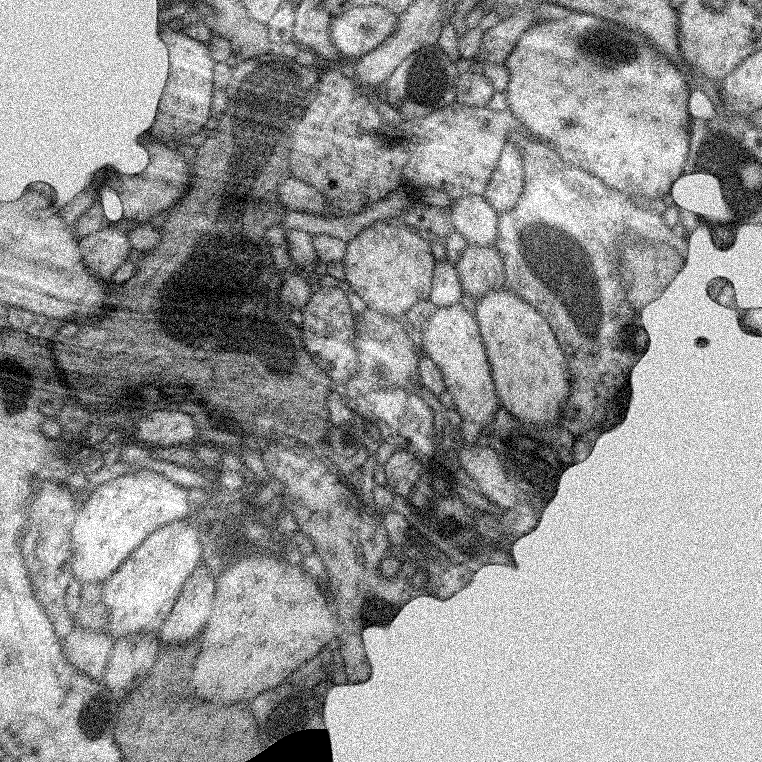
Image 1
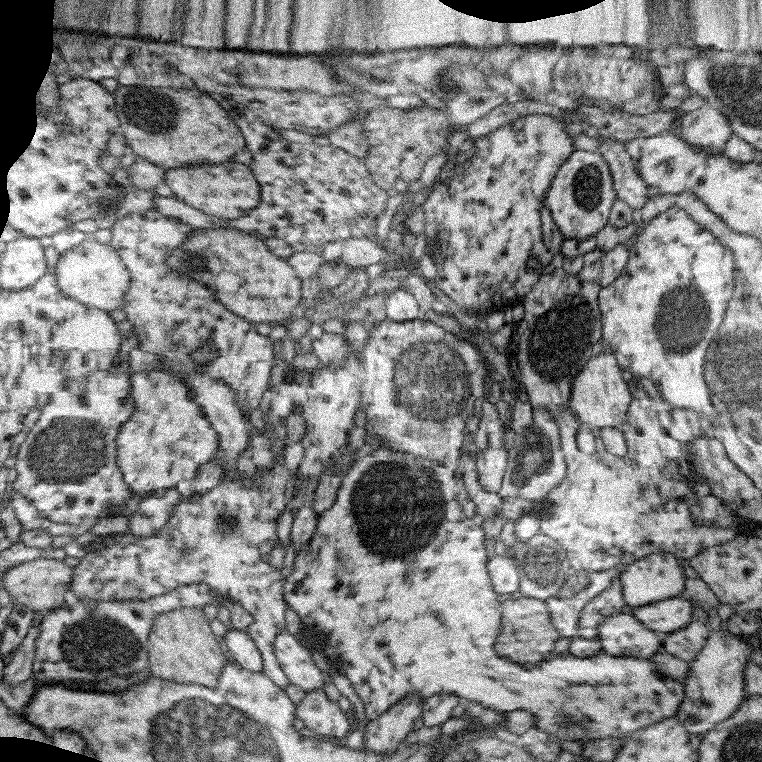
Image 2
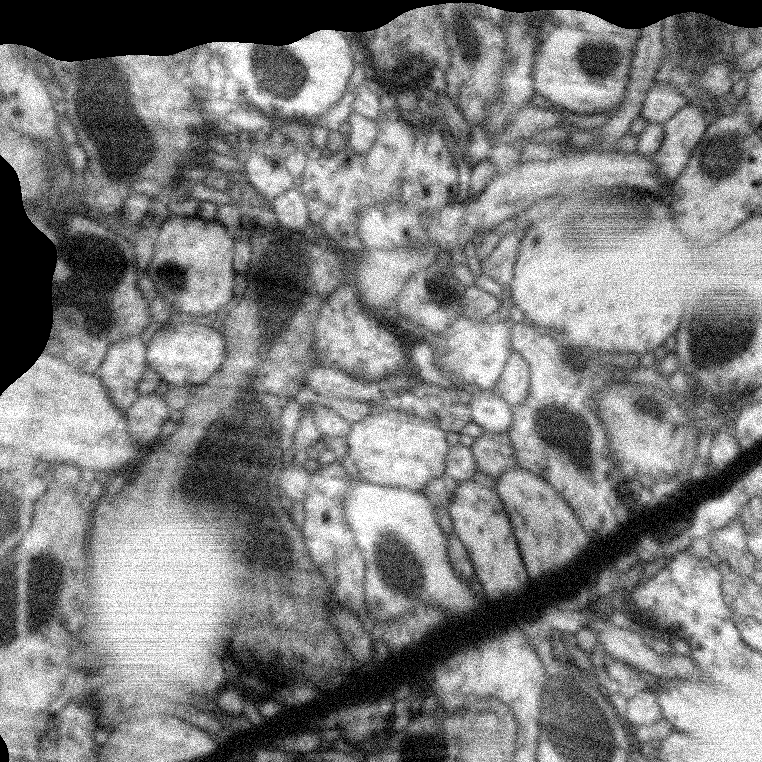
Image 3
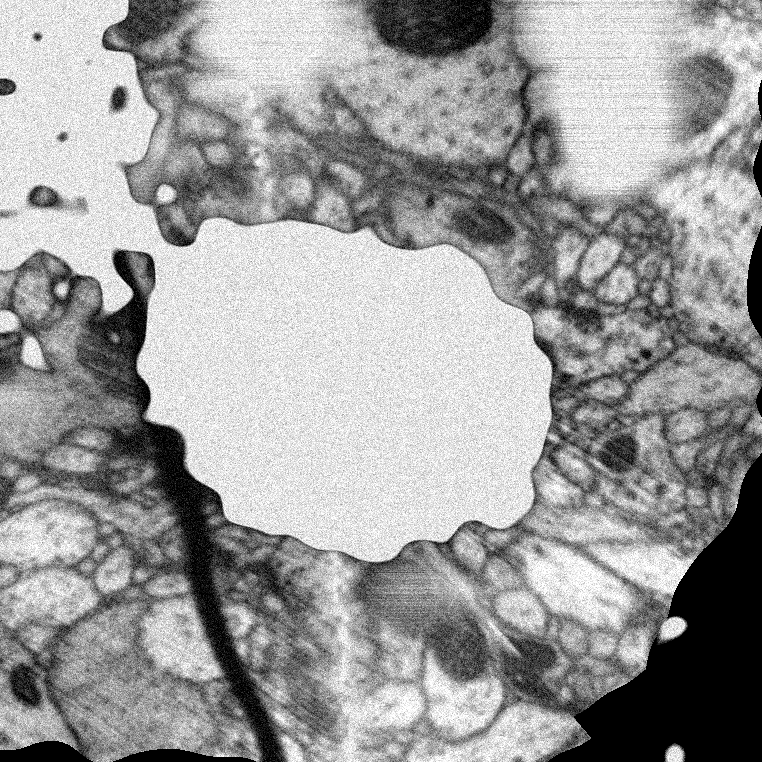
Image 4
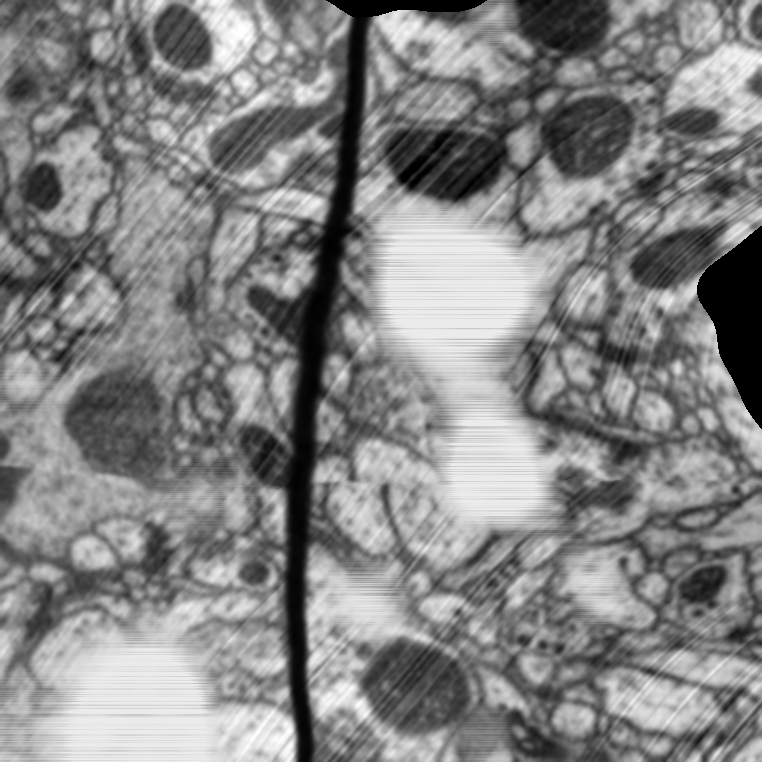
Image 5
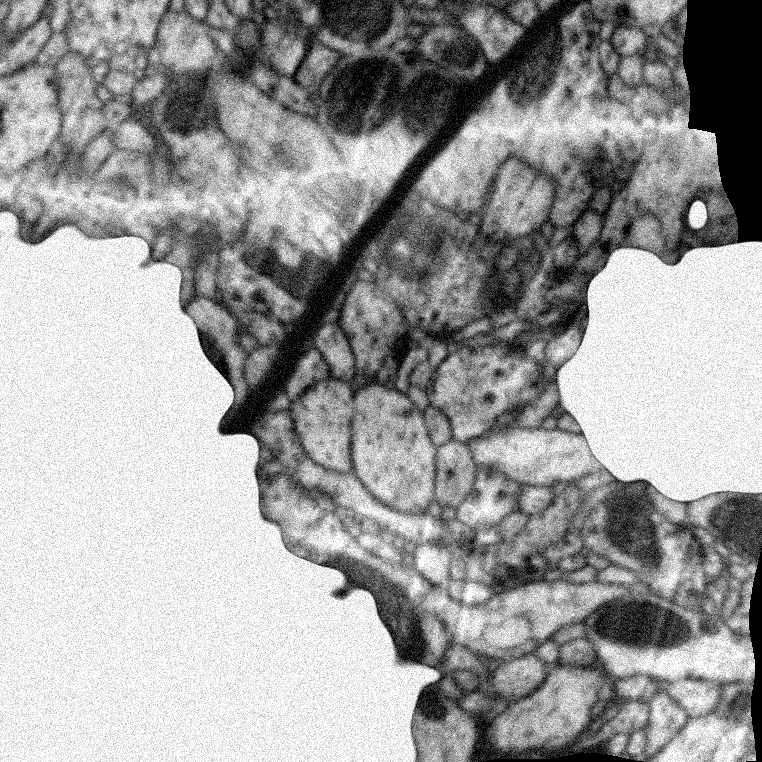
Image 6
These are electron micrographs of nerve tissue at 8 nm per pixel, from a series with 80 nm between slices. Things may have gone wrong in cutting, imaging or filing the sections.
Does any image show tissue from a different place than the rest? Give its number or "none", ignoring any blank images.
2

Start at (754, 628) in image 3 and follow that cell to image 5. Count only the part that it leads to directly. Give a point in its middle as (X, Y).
(653, 585)

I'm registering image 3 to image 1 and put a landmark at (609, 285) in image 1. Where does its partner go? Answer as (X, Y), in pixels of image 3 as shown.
(608, 449)

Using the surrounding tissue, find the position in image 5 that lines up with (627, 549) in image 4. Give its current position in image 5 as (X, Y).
(686, 658)

